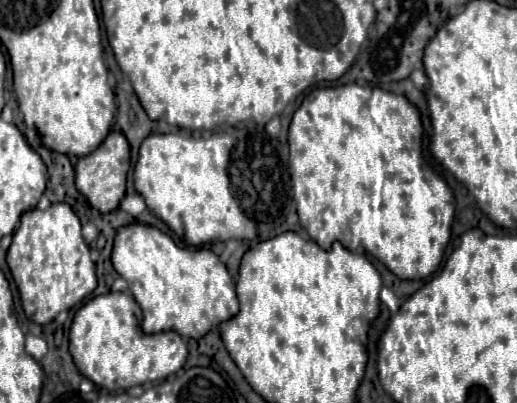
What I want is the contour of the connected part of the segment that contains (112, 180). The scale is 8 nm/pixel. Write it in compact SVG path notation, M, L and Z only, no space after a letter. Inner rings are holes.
M112 131L94 153L78 159L78 163L76 163L76 187L94 209L98 209L100 213L110 213L110 211L120 207L120 201L126 195L128 167L130 167L130 145L120 131Z

